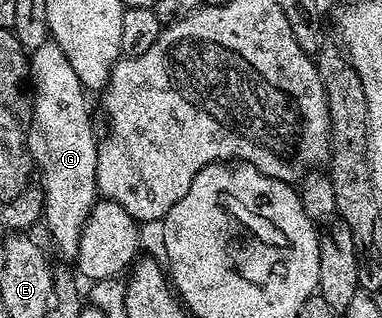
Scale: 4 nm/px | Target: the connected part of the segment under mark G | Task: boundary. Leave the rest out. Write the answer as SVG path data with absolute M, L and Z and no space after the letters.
M51 41L31 52L30 87L36 90L32 103L30 99L30 111L32 107L40 139L44 142L42 219L45 224L48 222L57 253L72 261L79 253L84 224L98 202L98 134L92 128L92 115L88 112L89 96L82 81L78 81L78 73L74 73L70 61L66 61L66 53Z

